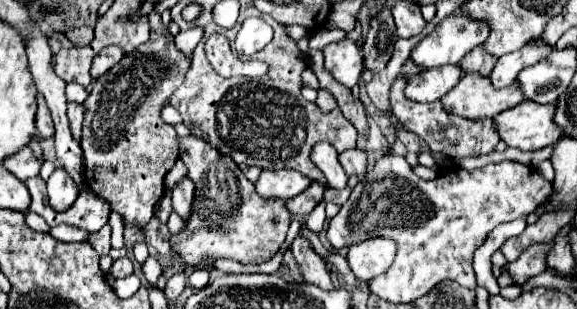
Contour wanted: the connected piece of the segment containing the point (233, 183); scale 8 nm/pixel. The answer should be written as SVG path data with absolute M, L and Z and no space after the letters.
M189 135L189 137L177 137L179 143L179 159L187 167L187 177L195 183L195 199L189 219L185 219L183 231L171 235L169 243L171 249L181 257L181 263L185 267L199 269L203 267L205 259L235 259L243 265L249 263L265 263L269 261L285 243L287 231L291 225L291 213L283 199L261 199L261 195L255 191L255 185L245 177L245 173L229 159L227 155L221 155L209 141Z

